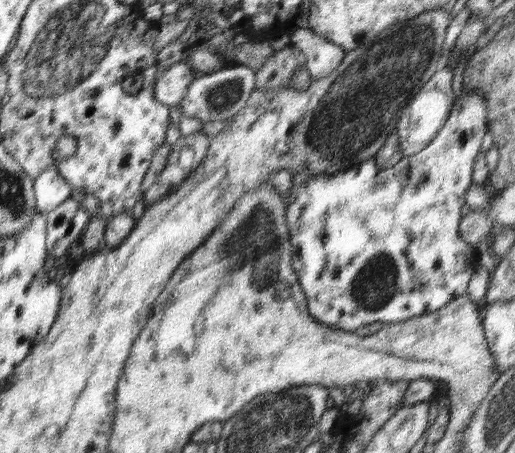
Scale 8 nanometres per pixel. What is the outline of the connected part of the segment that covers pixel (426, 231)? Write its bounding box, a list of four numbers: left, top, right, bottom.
[285,90,488,332]

